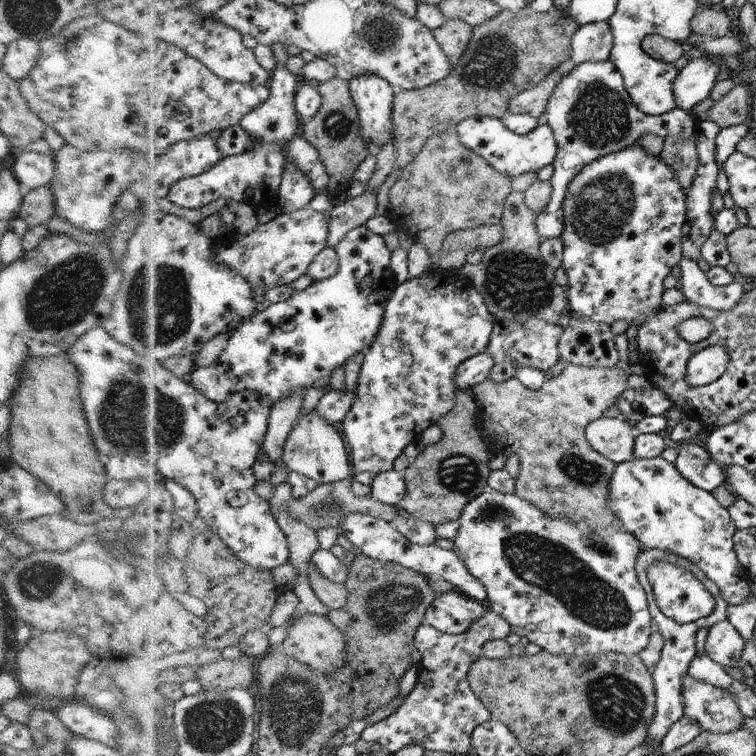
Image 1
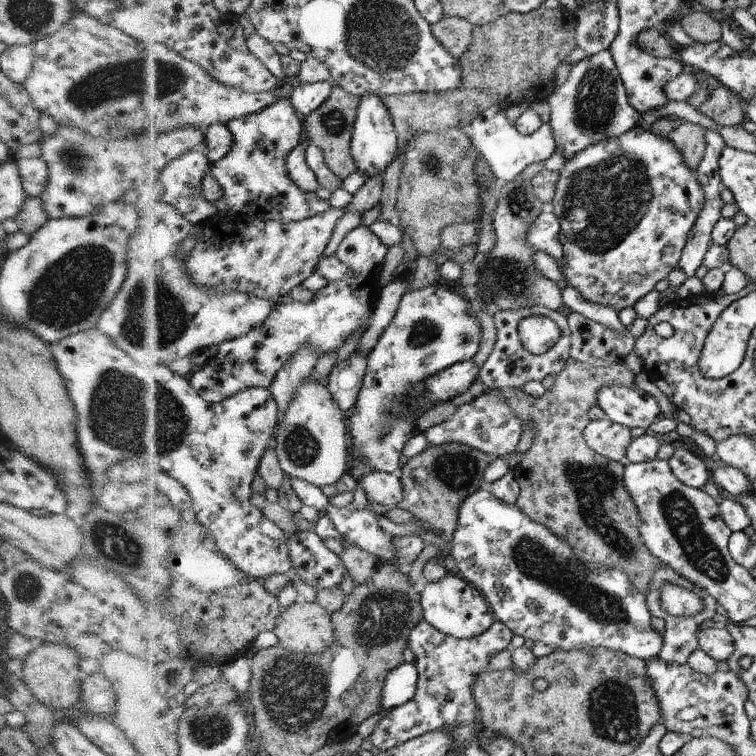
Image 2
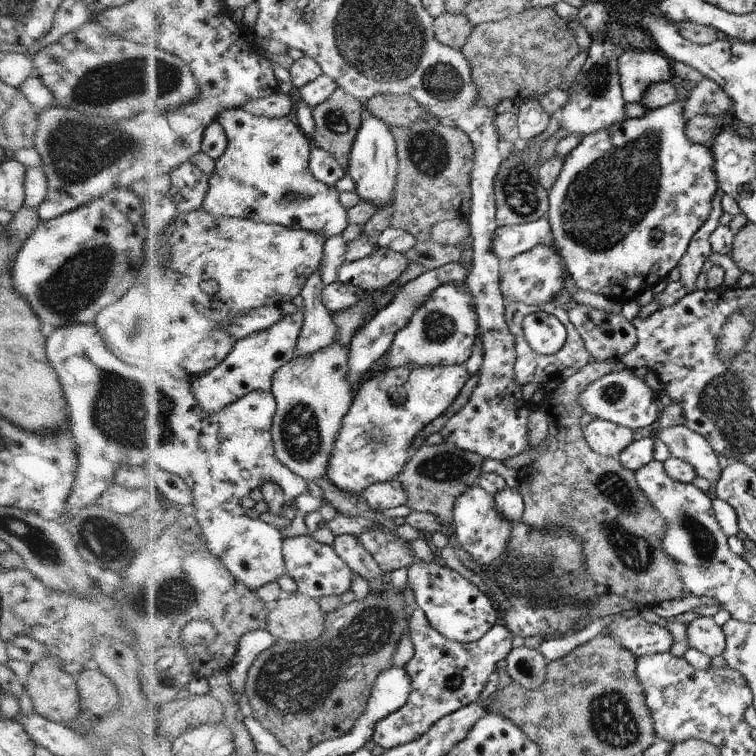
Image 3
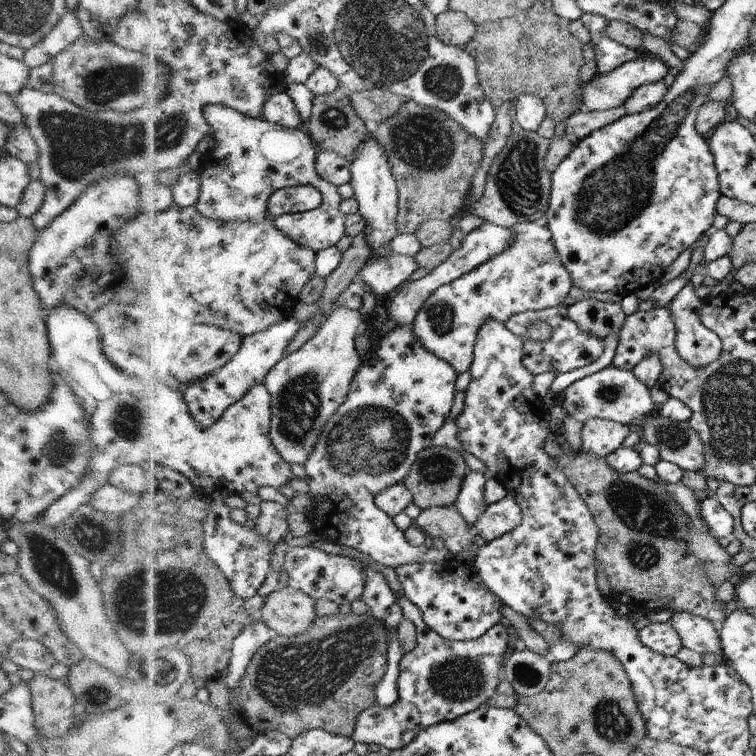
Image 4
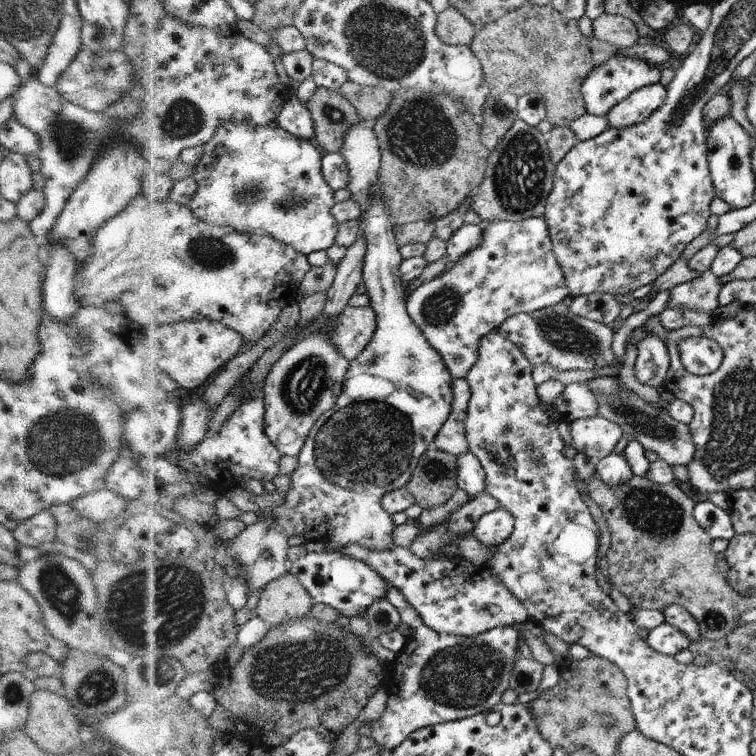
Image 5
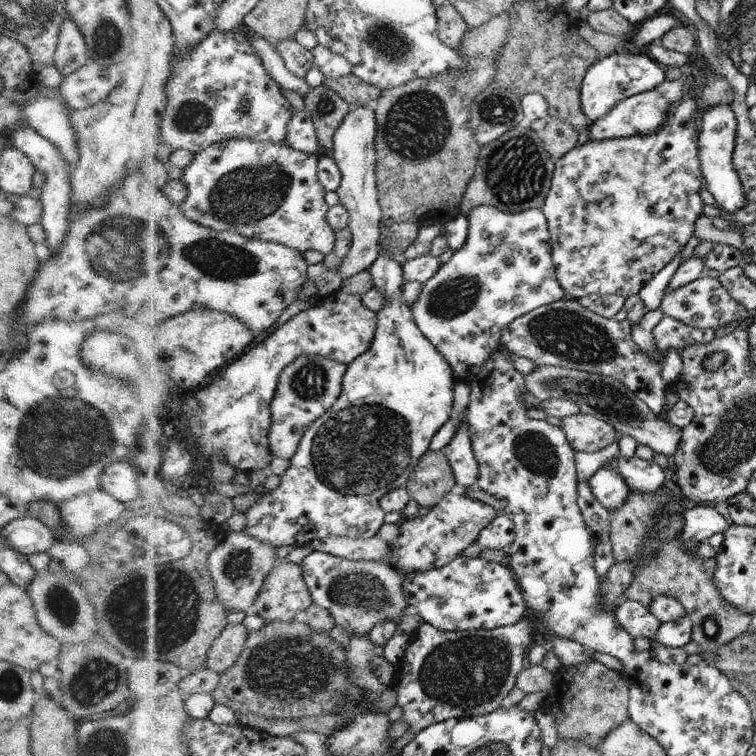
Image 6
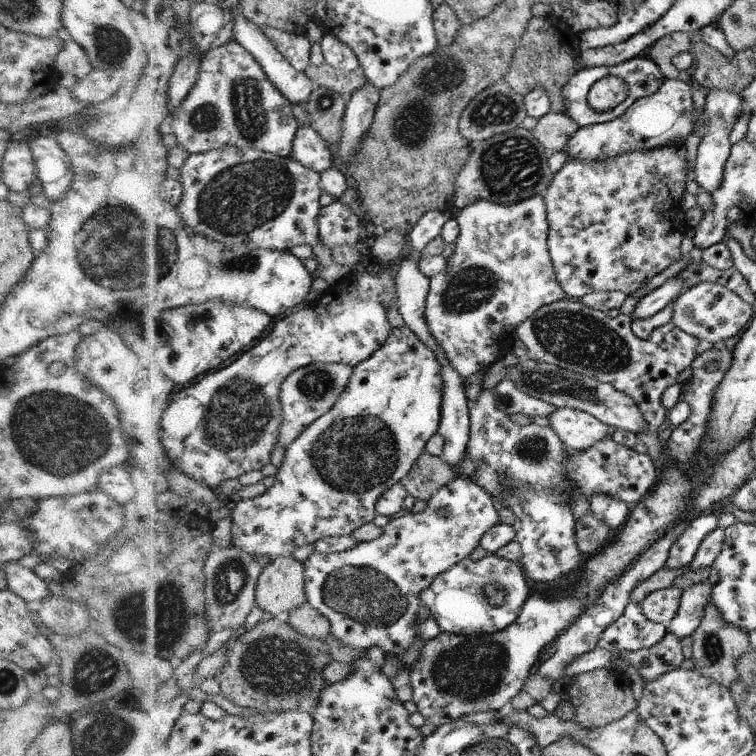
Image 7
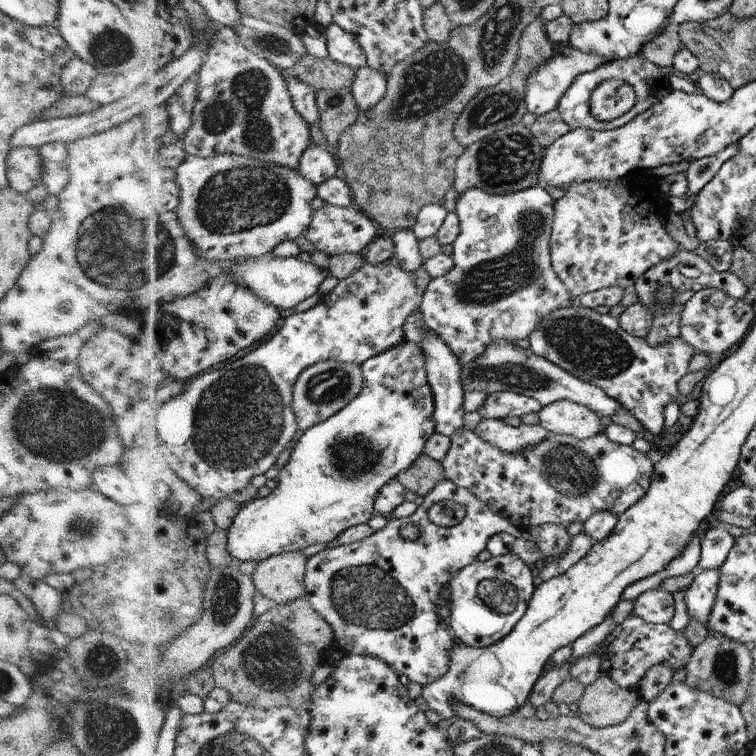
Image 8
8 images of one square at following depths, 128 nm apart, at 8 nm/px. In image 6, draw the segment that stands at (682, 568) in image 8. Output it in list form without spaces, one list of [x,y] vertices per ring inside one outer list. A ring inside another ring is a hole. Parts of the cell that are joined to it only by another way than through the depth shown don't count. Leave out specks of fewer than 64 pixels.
[[[708,505],[688,506],[683,517],[685,521],[679,540],[688,548],[700,545],[713,534],[723,533],[730,526],[722,515]]]

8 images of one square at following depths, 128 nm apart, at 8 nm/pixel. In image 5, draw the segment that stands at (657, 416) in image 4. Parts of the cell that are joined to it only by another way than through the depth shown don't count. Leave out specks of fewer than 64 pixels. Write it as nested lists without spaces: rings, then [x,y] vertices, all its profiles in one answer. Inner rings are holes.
[[[619,375],[596,376],[588,379],[585,385],[593,392],[597,402],[597,414],[621,429],[630,439],[636,439],[646,450],[654,451],[658,458],[668,464],[686,466],[695,454],[695,444],[688,425],[674,420],[665,409],[654,408],[636,393],[620,386]]]

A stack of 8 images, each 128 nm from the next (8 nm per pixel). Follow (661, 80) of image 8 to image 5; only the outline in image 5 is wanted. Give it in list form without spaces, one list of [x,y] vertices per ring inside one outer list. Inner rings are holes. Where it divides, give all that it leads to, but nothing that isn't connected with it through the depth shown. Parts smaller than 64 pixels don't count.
[[[612,56],[605,63],[595,66],[583,80],[581,84],[581,93],[585,102],[585,109],[591,115],[607,116],[619,102],[622,102],[634,91],[640,91],[642,87],[660,82],[660,70],[652,68],[649,61],[636,57]]]

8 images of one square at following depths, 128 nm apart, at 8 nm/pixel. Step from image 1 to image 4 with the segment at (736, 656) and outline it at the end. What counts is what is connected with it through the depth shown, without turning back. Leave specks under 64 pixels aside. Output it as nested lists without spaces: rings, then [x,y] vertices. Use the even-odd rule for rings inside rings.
[[[674,611],[669,623],[677,629],[686,648],[703,655],[707,652],[720,654],[720,632],[705,618],[688,611]]]

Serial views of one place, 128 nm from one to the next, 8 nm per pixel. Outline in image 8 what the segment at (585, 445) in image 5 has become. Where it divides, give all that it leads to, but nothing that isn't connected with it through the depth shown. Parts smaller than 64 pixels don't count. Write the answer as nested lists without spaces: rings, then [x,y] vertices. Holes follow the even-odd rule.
[[[571,400],[551,402],[537,413],[540,424],[550,433],[585,439],[604,432],[597,413],[586,405]]]

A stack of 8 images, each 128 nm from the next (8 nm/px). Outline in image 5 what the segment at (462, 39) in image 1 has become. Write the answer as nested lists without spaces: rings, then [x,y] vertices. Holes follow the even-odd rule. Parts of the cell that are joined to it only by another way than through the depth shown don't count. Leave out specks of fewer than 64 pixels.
[[[450,5],[438,16],[437,33],[443,43],[470,46],[475,37],[474,24],[463,13]]]

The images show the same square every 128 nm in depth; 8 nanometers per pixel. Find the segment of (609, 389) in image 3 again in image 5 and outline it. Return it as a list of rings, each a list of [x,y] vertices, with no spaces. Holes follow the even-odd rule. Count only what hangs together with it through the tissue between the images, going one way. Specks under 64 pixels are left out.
[[[570,383],[552,405],[553,413],[568,424],[579,418],[596,416],[597,402],[585,383]]]

